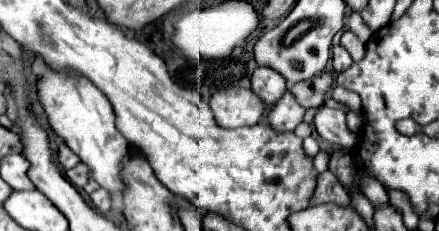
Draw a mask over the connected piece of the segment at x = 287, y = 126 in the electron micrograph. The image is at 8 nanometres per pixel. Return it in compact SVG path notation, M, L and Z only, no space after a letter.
M285 92L281 102L277 102L269 110L265 124L269 128L273 128L275 132L293 132L297 128L297 124L303 120L303 114L305 114L305 110L295 102L295 98L289 92Z

